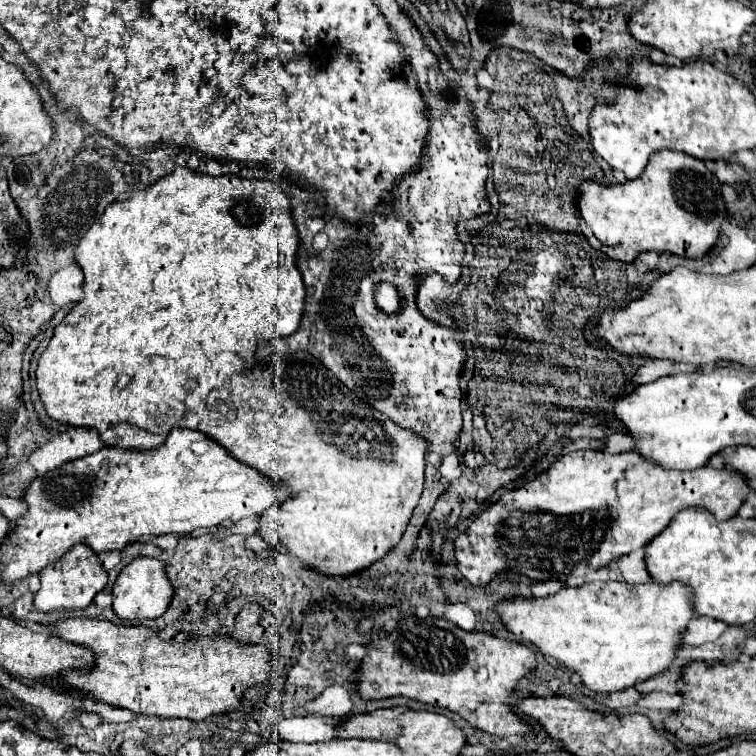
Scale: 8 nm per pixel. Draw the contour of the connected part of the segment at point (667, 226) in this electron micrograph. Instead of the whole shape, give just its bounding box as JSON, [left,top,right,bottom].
[577,149,727,261]

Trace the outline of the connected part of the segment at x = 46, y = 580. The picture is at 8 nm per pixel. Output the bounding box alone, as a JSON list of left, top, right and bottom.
[35,545,107,611]

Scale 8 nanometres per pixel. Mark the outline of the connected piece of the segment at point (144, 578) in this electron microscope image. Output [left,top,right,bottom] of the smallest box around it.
[113,557,173,621]

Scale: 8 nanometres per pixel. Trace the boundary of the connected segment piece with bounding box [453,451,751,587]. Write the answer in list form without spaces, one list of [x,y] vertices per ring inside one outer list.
[[[573,451],[573,453],[567,453],[563,457],[559,457],[547,471],[539,473],[537,477],[529,479],[523,487],[519,489],[513,489],[513,491],[507,491],[497,503],[489,505],[485,511],[481,511],[475,521],[469,525],[469,529],[457,537],[453,541],[455,545],[455,567],[459,569],[459,573],[471,583],[471,585],[487,585],[497,573],[501,571],[515,571],[515,573],[521,573],[533,581],[547,581],[547,579],[553,579],[553,581],[559,581],[563,583],[565,587],[573,585],[573,583],[581,583],[583,577],[587,575],[587,567],[591,569],[601,569],[605,565],[609,565],[611,561],[619,559],[621,555],[627,555],[631,551],[637,551],[637,549],[643,549],[655,535],[659,535],[667,525],[669,521],[683,509],[687,507],[703,507],[707,511],[711,511],[715,515],[715,519],[719,521],[725,521],[725,519],[731,519],[737,509],[743,505],[745,501],[745,495],[749,493],[749,485],[745,481],[743,475],[739,475],[737,471],[731,471],[731,469],[713,469],[713,467],[703,467],[703,469],[693,469],[693,471],[667,471],[655,463],[649,463],[645,461],[641,455],[633,453],[633,451],[625,451],[625,453],[617,453],[617,455],[609,455],[609,453],[603,453],[603,451]]]

